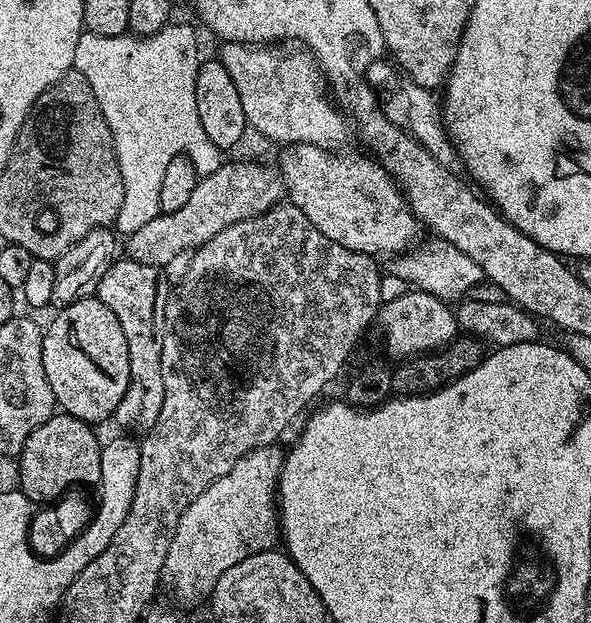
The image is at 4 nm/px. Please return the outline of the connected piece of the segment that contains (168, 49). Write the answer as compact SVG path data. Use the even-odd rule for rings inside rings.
M168 23L164 29L148 37L110 37L84 31L77 39L73 68L89 79L89 87L93 87L93 95L115 140L117 163L125 183L125 200L121 203L114 228L120 234L123 232L123 235L130 235L140 227L145 227L149 219L159 216L161 181L165 178L166 167L175 157L187 157L199 175L217 171L217 167L221 167L225 160L224 150L219 149L217 143L209 139L209 135L205 135L205 127L201 127L201 115L197 115L197 71L201 64L199 37L193 26L175 24Z

